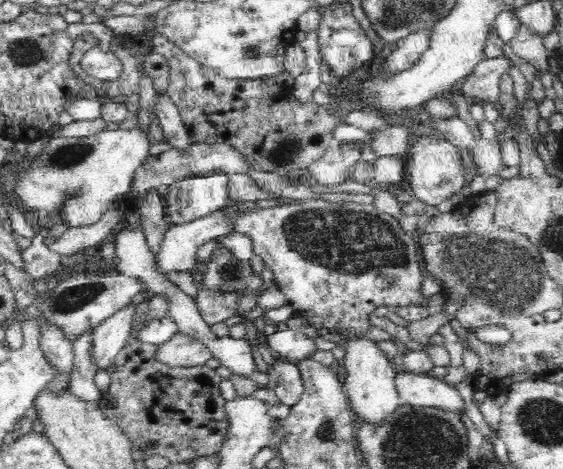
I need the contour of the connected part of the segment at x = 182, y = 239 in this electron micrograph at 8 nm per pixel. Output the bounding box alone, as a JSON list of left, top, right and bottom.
[156,197,259,275]

